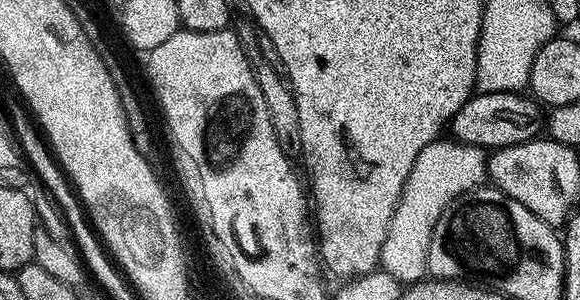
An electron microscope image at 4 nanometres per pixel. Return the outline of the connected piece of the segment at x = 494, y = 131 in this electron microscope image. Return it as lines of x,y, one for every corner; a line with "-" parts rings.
475,92
473,97
466,100
464,107
460,107
460,111
456,111
456,115
449,123
449,132
454,132
451,133
453,140
462,141
466,145
474,145
477,149
487,151
535,140
540,133
539,106
529,96
526,96
527,98
522,96
526,95
521,95
519,92

